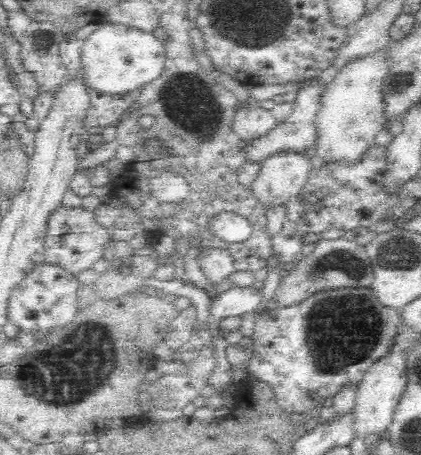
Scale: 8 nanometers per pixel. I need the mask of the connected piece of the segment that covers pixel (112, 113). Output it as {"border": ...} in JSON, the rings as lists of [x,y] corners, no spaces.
{"border":[[[89,89],[91,94],[91,108],[84,123],[85,132],[101,134],[108,125],[118,124],[120,116],[132,106],[130,96],[108,96]]]}

